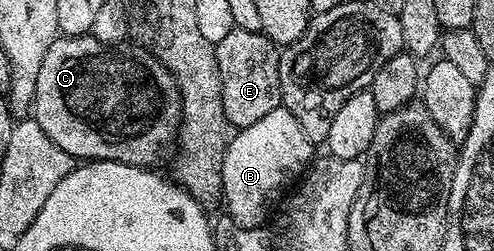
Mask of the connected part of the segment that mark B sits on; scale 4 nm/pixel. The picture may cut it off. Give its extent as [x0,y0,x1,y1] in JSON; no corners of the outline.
[222,106,316,228]

